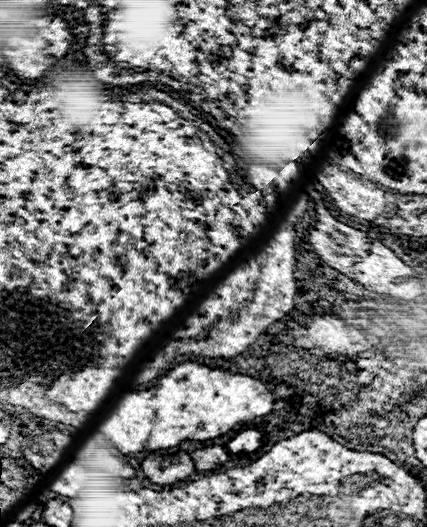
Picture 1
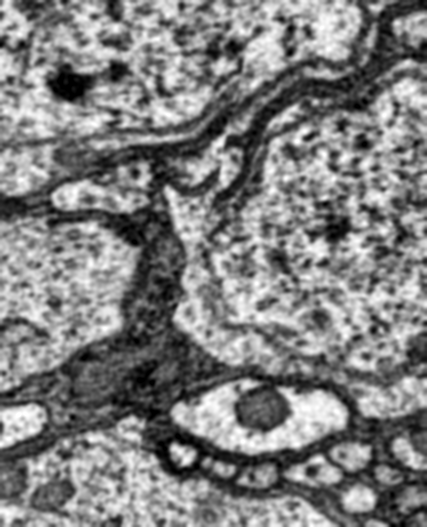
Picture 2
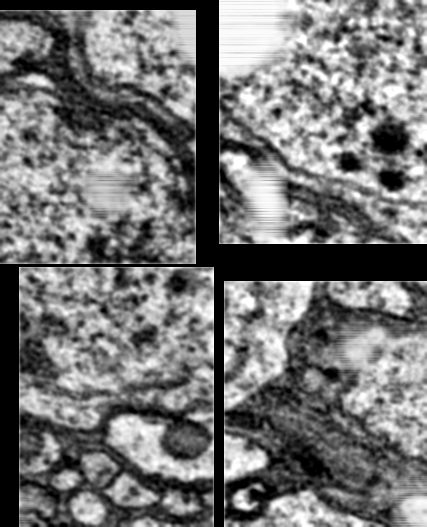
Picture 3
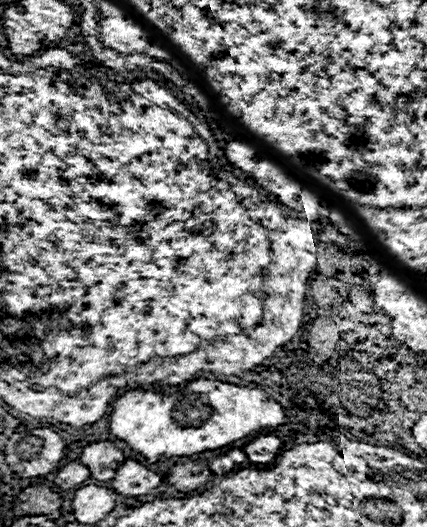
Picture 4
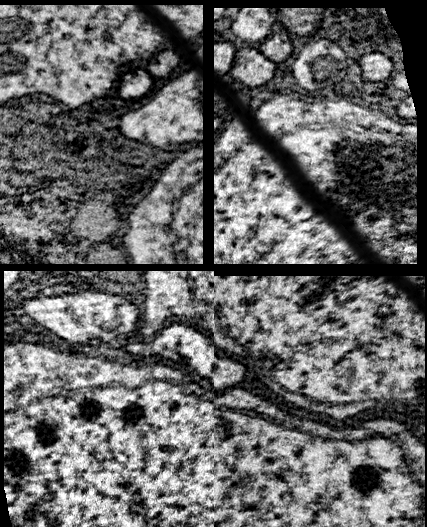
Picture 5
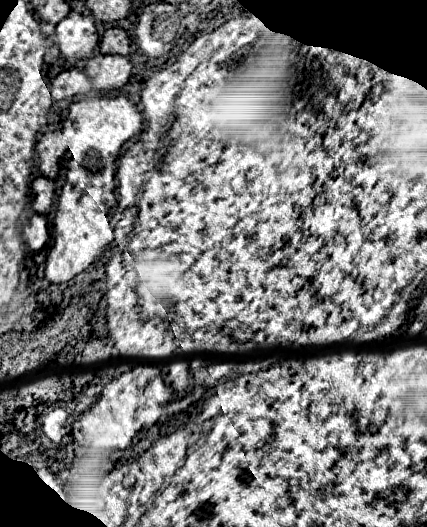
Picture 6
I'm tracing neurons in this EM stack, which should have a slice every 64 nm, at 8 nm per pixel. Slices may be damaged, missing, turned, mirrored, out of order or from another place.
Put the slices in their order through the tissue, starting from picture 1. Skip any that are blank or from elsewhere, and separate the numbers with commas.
1, 6, 5, 4, 3, 2

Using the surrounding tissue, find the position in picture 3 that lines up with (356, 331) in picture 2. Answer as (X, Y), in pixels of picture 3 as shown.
(104, 348)

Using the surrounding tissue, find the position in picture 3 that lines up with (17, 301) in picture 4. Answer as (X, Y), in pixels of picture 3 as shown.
(23, 306)

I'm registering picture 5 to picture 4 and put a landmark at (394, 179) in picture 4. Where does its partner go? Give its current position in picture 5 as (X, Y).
(63, 422)

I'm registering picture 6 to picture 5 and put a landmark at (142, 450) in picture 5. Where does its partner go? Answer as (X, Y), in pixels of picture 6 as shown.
(254, 440)

